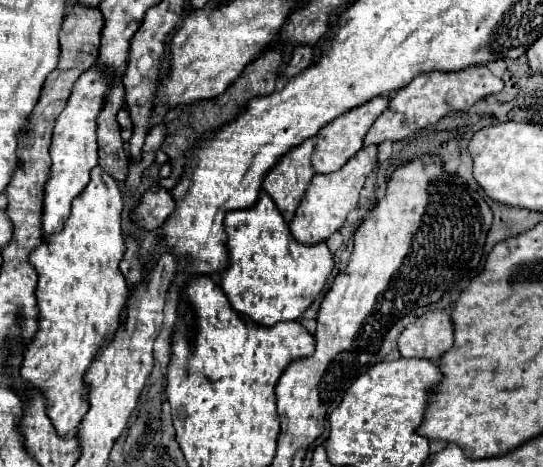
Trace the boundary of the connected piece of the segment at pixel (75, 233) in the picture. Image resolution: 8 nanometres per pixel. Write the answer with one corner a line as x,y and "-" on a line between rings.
99,165
91,171
91,181
81,195
73,201
71,215
59,233
43,239
43,243
29,255
29,263
37,269
39,281
35,289
39,307
39,329
23,349
21,363
21,389
37,389
43,393
47,403
49,419
59,437
71,435
81,423
81,413
85,411
85,385
83,375
91,367
99,349
107,339
119,329
119,313
127,301
127,285
119,271
119,261
125,253
125,241
121,235
121,211
123,199
117,181
107,175

